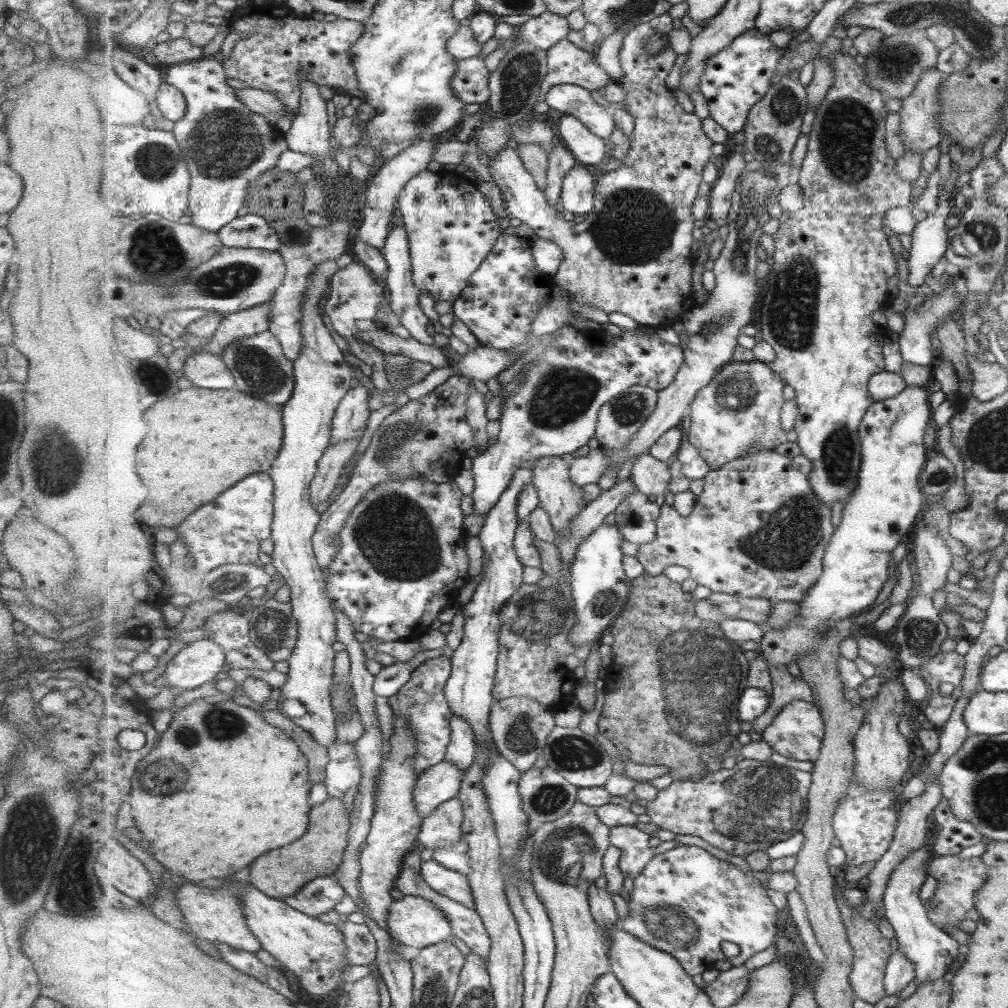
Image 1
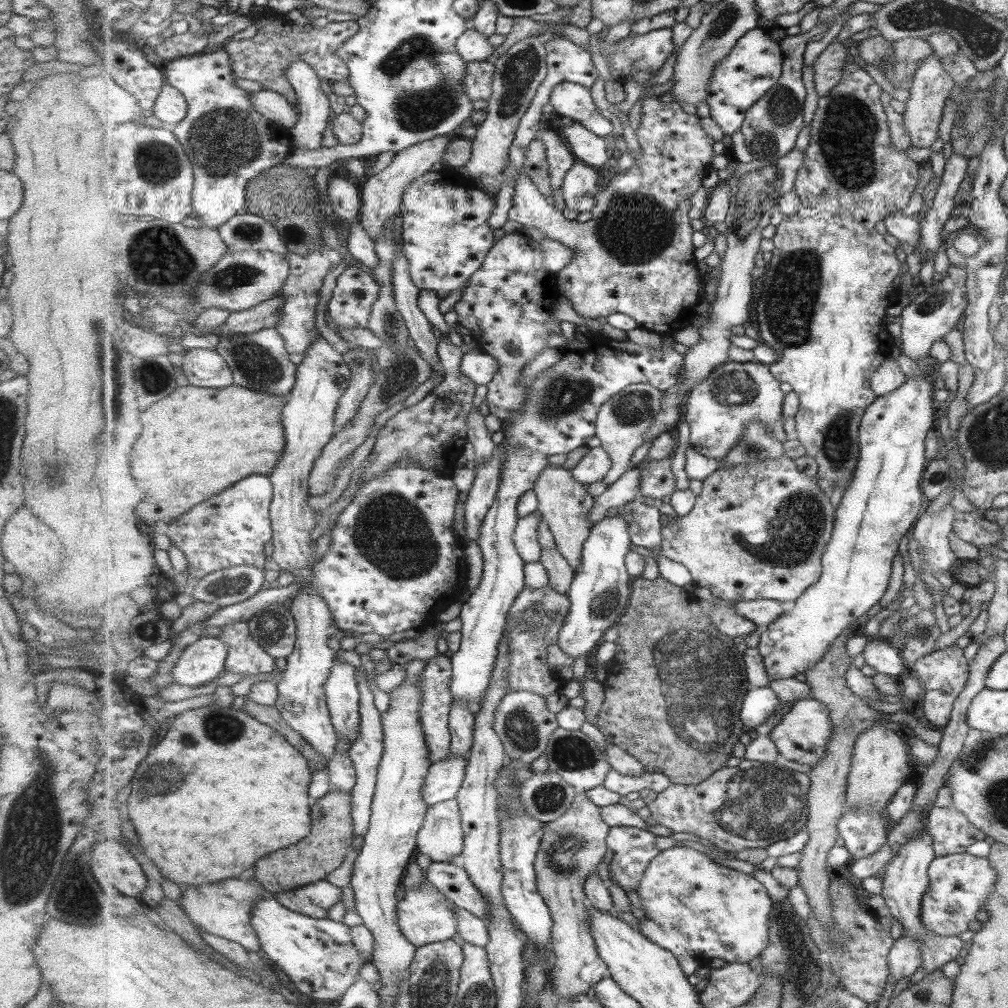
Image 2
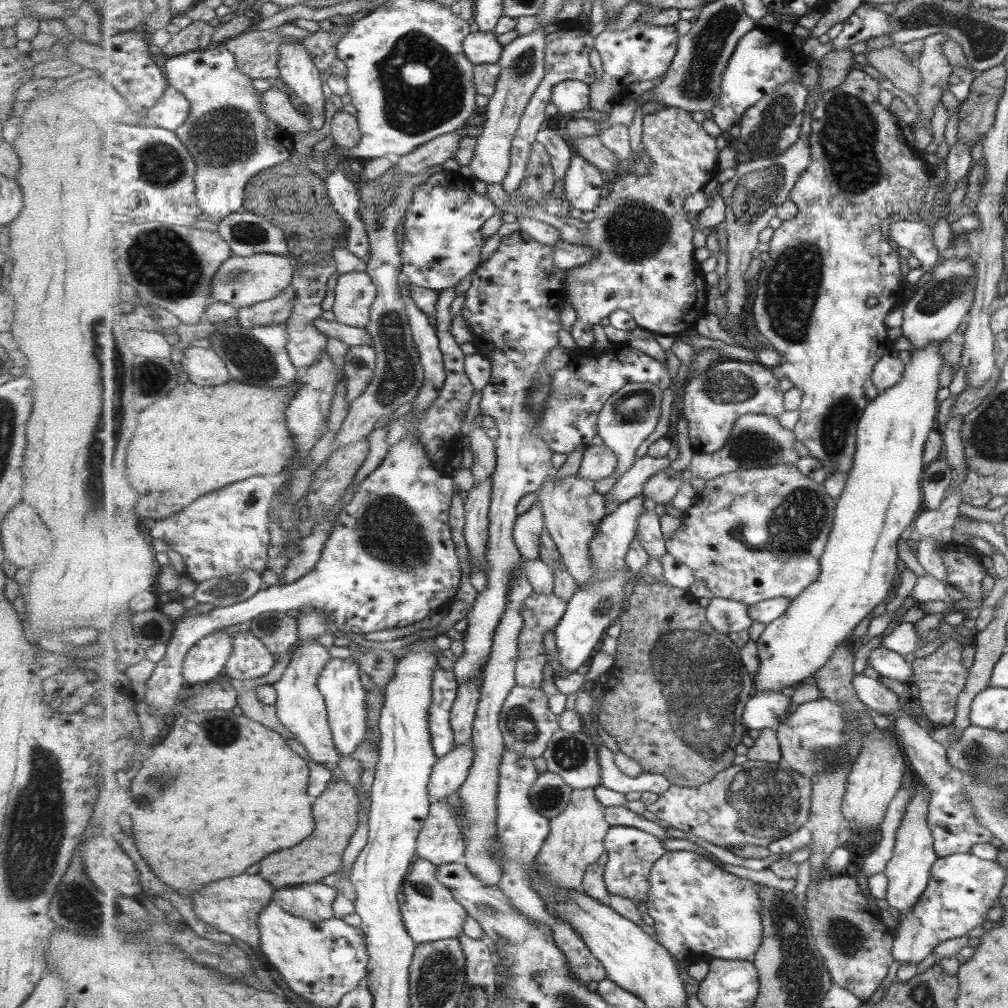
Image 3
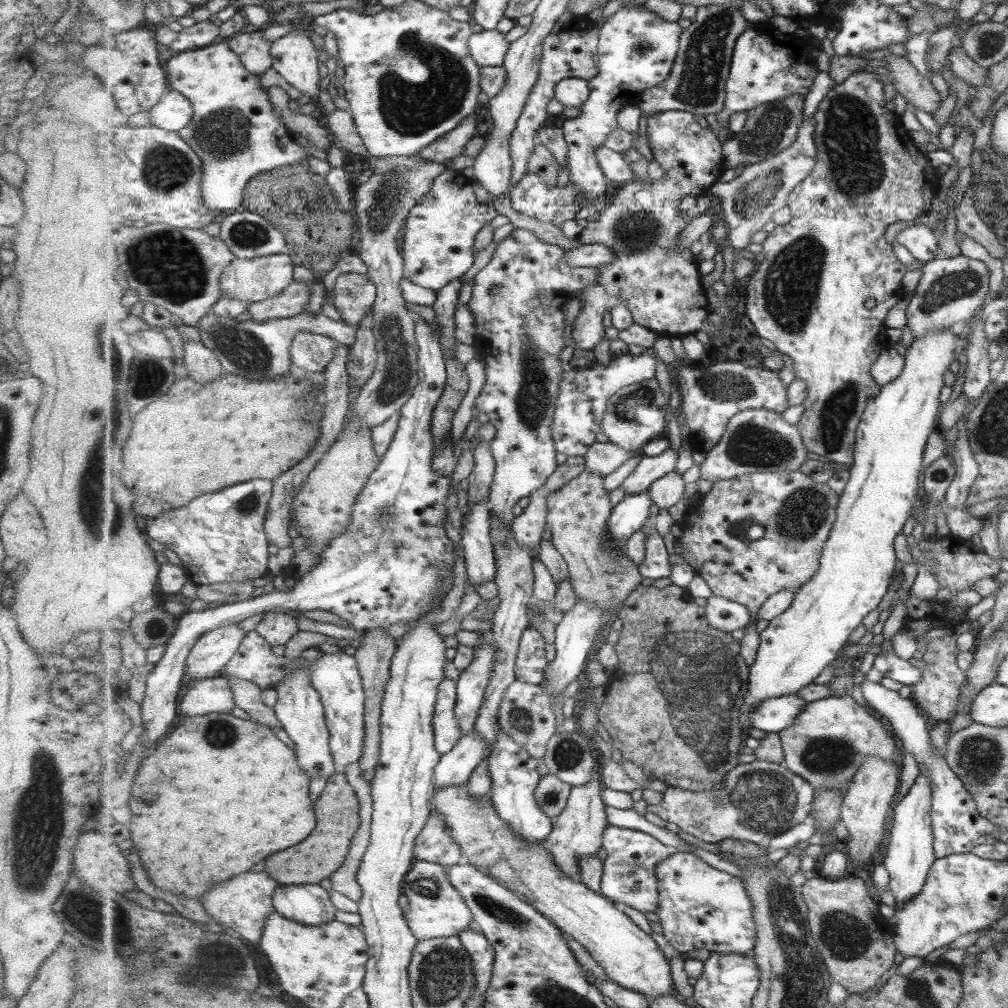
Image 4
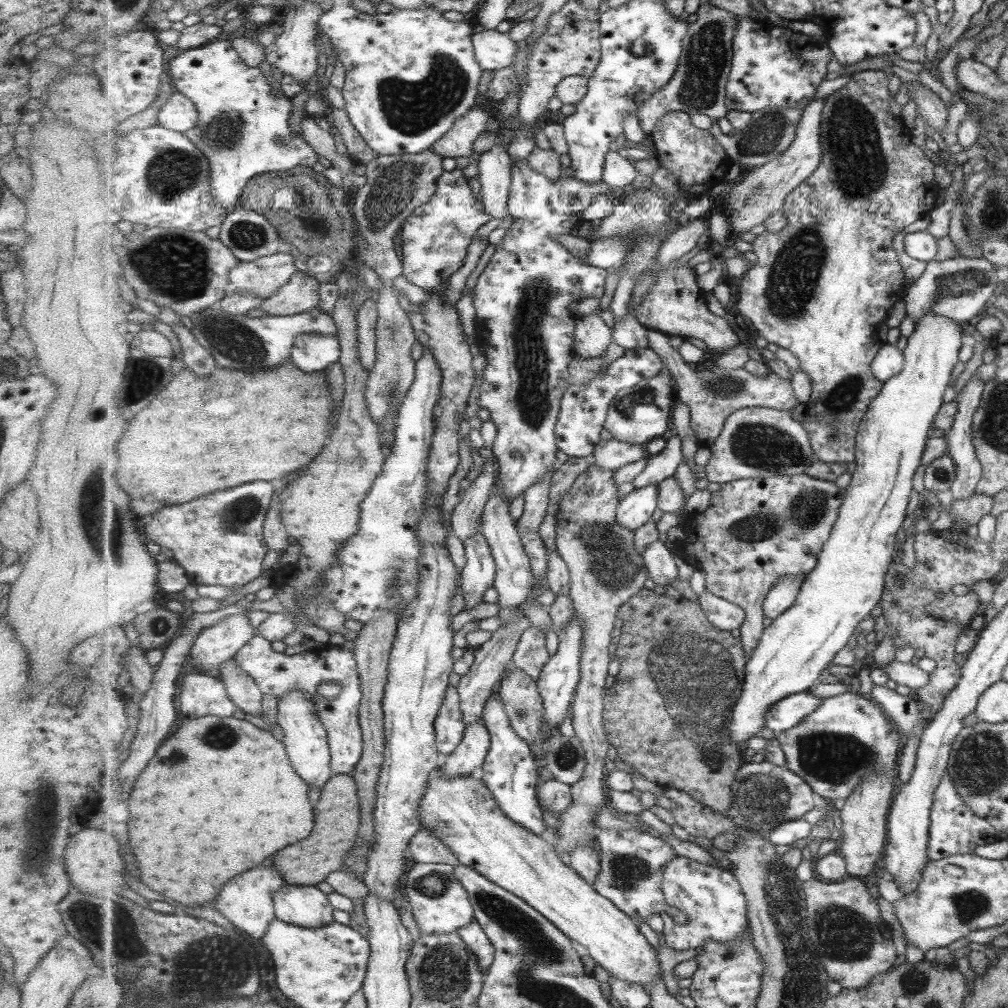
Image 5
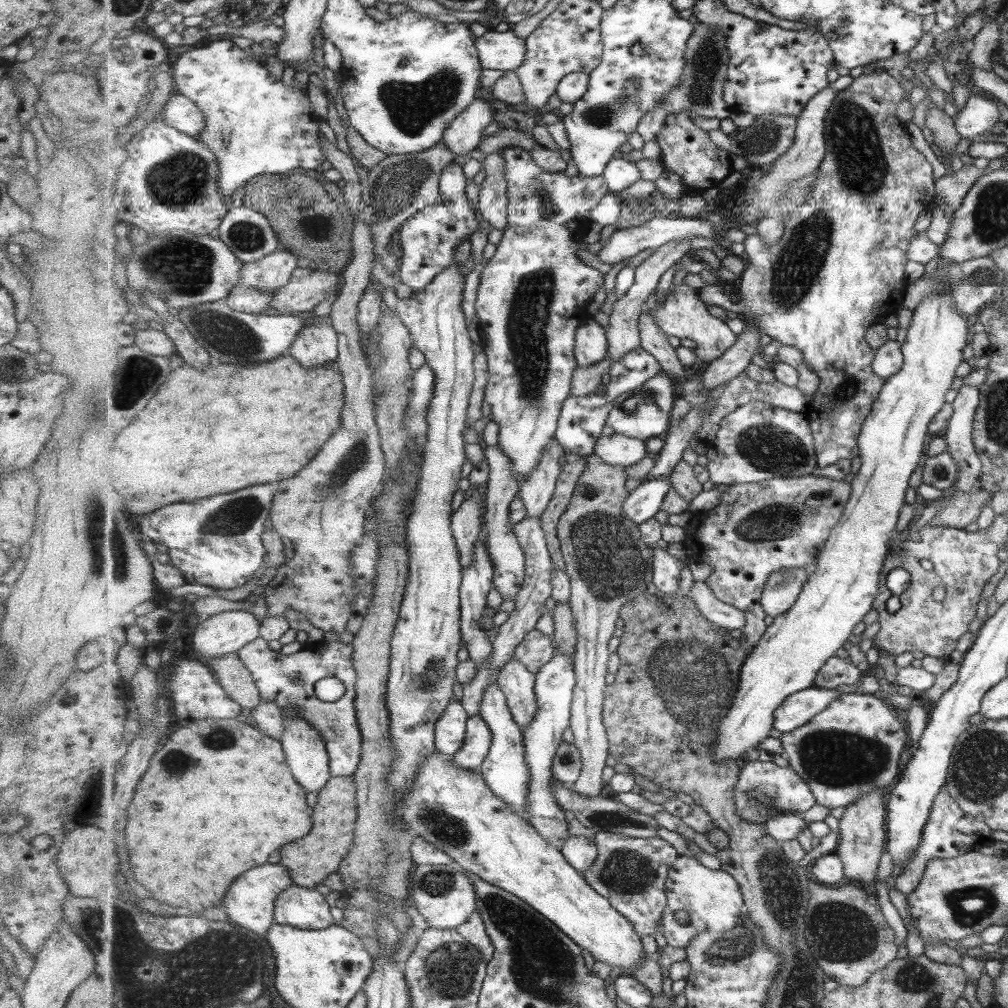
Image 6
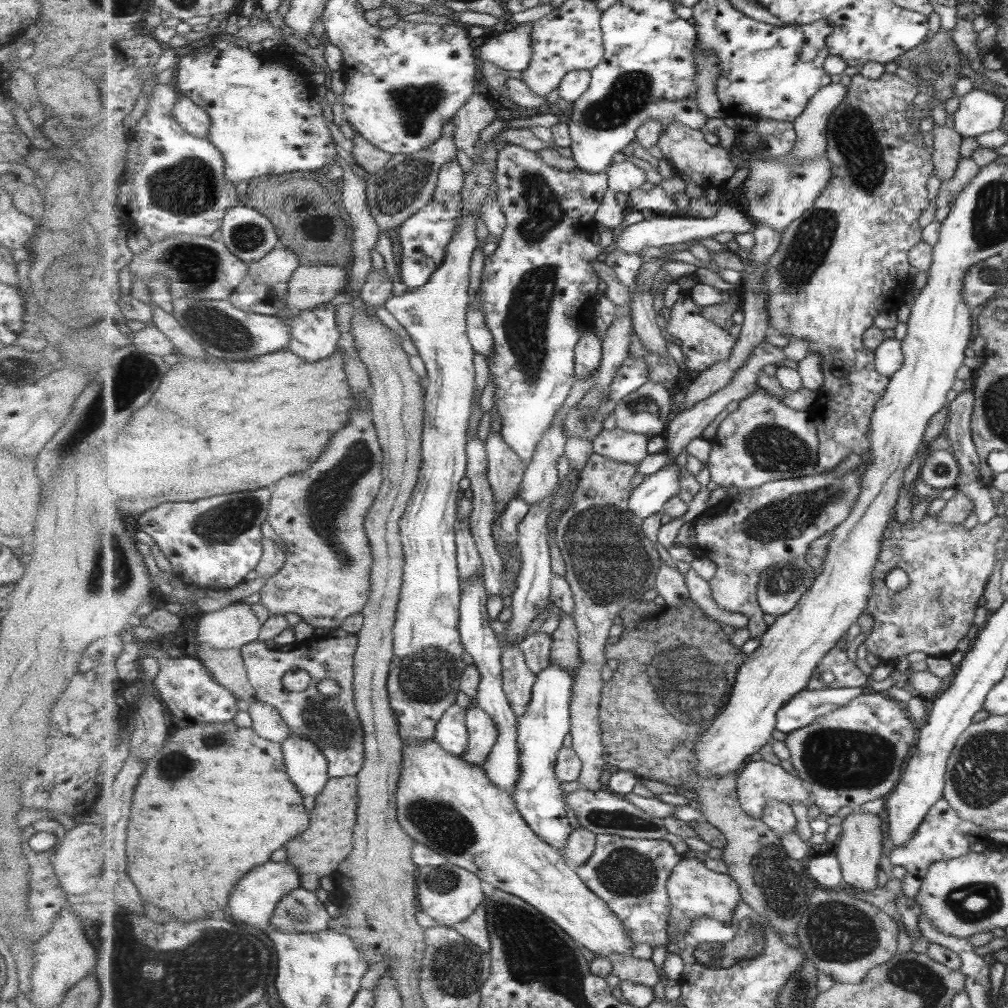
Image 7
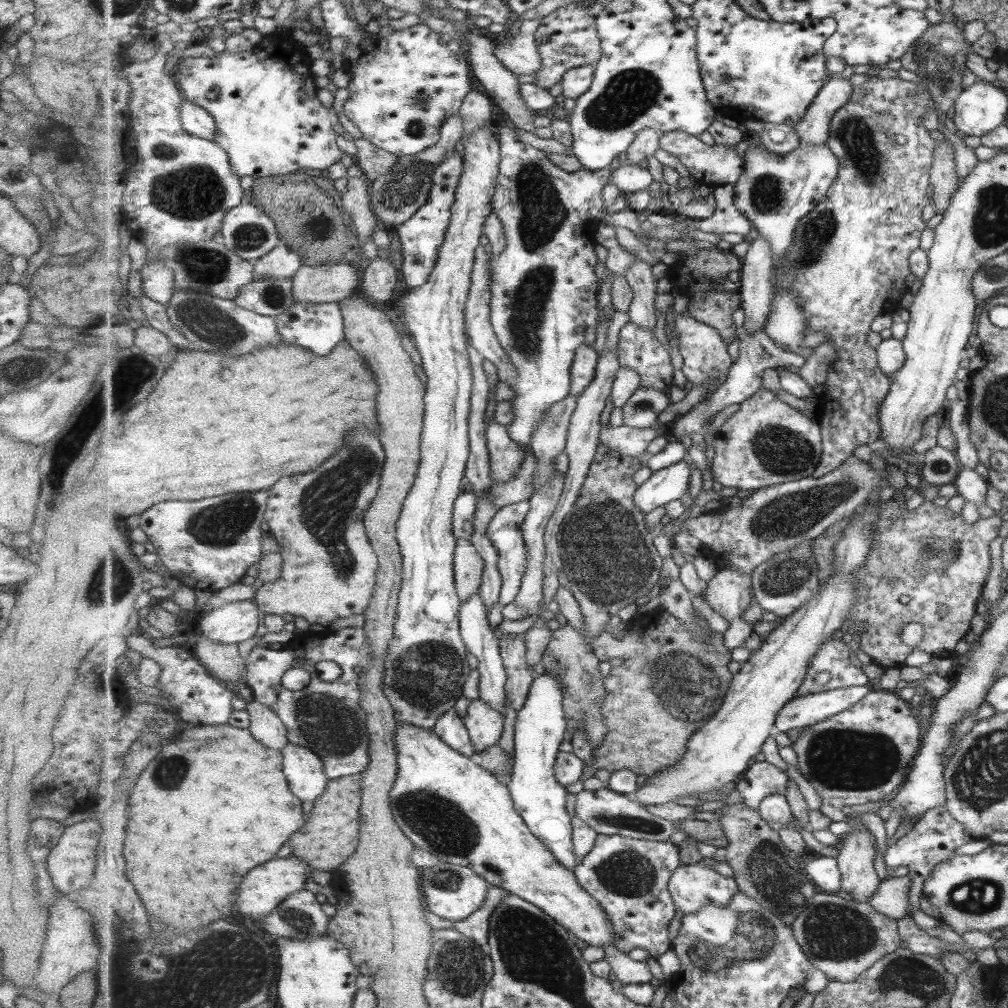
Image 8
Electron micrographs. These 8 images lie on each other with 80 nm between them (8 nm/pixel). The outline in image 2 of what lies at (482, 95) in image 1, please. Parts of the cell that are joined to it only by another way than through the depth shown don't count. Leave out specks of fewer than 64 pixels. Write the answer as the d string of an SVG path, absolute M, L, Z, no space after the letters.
M469 62L468 75L466 76L466 89L472 100L485 99L489 101L494 93L494 76L496 63Z

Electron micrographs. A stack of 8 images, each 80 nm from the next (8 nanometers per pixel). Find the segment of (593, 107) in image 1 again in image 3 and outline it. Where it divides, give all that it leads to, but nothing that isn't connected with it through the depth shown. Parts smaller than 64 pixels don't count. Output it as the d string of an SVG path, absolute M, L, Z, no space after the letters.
M565 80L555 86L553 103L558 110L570 116L573 112L590 108L590 84L582 80Z

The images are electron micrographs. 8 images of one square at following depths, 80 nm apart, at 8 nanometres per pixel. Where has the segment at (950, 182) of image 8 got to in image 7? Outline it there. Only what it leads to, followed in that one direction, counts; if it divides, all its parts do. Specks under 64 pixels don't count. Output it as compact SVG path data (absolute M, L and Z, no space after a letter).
M934 124L932 134L932 154L935 175L942 184L951 181L959 161L959 147L962 137L955 130L938 127Z

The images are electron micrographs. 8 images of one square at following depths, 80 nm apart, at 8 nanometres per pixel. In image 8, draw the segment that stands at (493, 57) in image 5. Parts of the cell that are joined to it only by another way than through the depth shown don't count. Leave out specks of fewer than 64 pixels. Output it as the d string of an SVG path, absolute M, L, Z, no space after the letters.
M525 19L517 36L496 39L497 58L516 75L533 75L543 68L544 60L536 42L540 26L542 19Z

